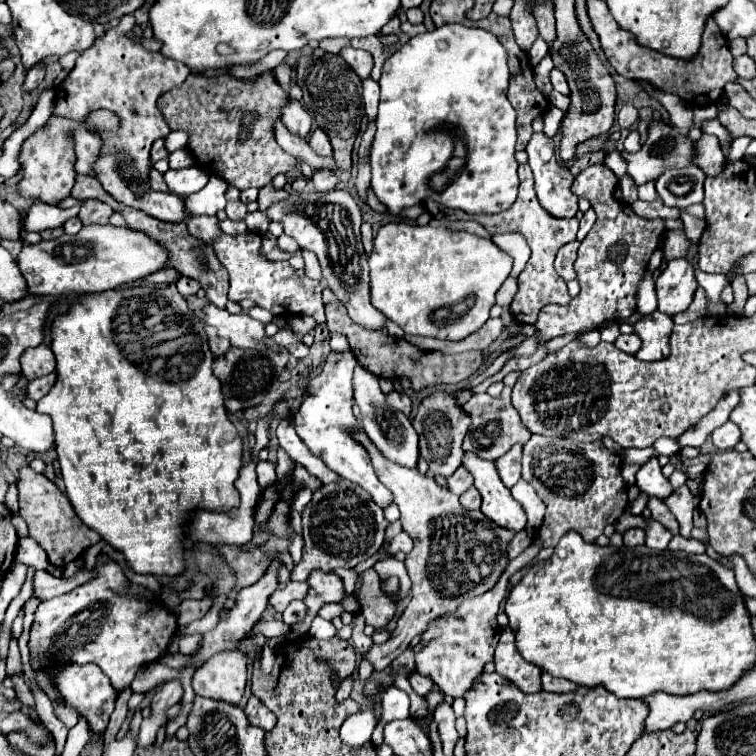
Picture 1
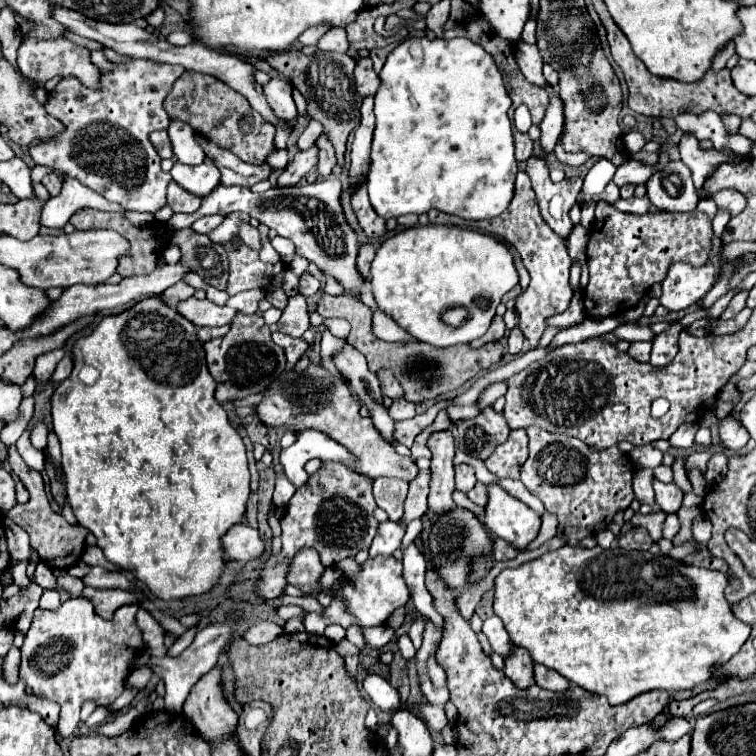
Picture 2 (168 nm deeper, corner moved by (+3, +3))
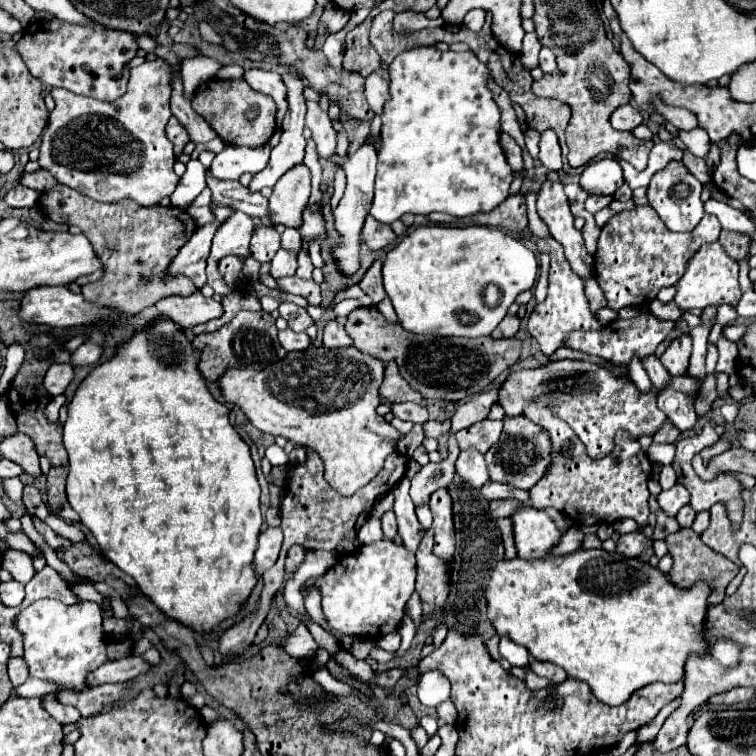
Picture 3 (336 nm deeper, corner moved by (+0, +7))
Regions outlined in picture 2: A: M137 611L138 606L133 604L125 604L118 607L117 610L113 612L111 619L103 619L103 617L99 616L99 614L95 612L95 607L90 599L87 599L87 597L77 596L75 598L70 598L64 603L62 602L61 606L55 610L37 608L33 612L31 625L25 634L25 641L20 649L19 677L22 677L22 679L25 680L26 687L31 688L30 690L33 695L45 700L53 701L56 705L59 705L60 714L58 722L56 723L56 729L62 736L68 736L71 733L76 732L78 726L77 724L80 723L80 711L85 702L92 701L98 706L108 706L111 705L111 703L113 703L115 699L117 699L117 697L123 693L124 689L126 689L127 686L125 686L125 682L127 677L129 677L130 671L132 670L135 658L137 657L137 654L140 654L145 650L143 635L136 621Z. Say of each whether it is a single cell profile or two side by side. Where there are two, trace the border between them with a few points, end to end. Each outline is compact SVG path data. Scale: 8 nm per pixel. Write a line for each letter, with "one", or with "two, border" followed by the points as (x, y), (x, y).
A: one

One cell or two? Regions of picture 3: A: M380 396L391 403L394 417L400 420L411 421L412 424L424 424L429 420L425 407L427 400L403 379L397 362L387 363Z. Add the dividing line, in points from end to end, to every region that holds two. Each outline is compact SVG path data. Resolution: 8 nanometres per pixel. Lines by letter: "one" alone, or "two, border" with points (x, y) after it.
A: two, border (391, 404), (393, 402), (410, 401), (424, 406)

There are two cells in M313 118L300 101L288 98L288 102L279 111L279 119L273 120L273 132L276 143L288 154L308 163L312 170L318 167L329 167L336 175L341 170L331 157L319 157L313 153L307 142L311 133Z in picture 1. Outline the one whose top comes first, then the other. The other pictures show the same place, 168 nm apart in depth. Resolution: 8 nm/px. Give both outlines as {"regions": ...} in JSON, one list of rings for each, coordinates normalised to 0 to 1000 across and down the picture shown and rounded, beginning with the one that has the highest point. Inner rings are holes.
{"regions":[[[[381,130],[381,135],[369,147],[369,159],[377,163],[382,173],[393,180],[406,184],[411,176],[413,153],[401,142],[397,134]]],[[[361,159],[361,175],[365,189],[370,192],[370,196],[393,209],[394,214],[403,213],[413,225],[418,225],[421,221],[435,221],[435,224],[440,224],[444,231],[451,228],[442,214],[442,209],[419,206],[411,200],[406,184],[393,180],[388,173],[382,173],[372,159]]]]}

